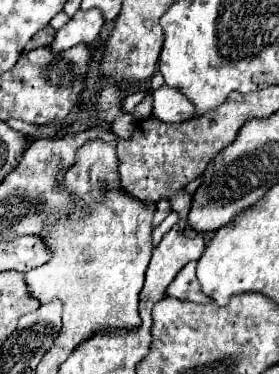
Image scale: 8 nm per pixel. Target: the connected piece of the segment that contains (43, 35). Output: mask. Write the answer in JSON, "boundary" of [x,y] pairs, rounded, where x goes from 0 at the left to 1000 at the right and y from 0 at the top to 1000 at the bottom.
{"boundary":[[[158,72],[158,78],[143,78],[143,83],[93,115],[93,136],[129,131],[129,126],[165,126],[172,115],[186,115],[194,88],[201,88],[201,83],[194,83],[186,72]]]}

